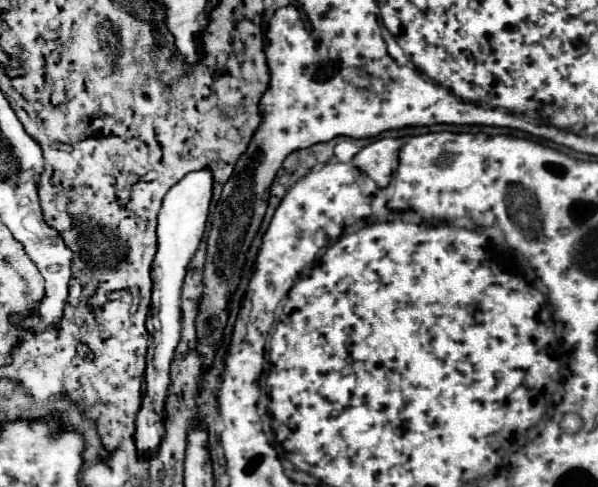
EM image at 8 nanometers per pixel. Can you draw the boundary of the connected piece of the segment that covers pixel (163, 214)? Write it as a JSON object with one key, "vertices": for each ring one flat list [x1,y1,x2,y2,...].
{"vertices":[[208,167,188,173,180,183,176,183,164,197,162,209,158,215,158,253,154,257,152,265,152,315,146,321,148,331,152,333,152,345,150,345,150,365,146,369,146,383,148,383,148,395,144,399,144,405,136,419,136,447,144,451,146,455,152,453,152,449,160,443,164,437,162,417,164,417,164,403,168,395,168,367,172,361,172,349,178,345,180,339,180,287,184,281,186,267,190,259,194,257,208,219,208,209,212,203,212,171]]}

